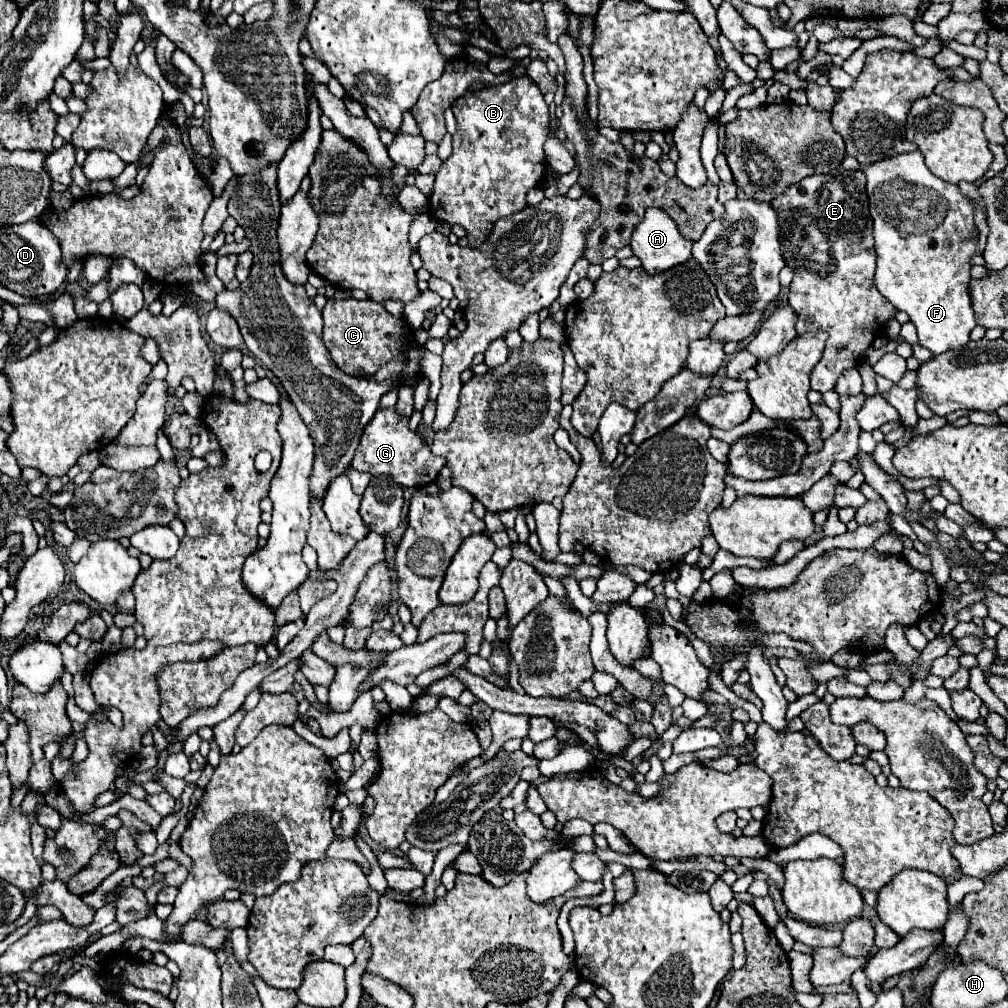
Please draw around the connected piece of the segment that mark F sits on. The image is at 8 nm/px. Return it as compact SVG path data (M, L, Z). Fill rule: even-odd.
M919 150L871 164L863 168L863 172L867 176L869 212L873 218L873 238L877 250L875 284L879 292L897 310L909 314L911 322L917 328L919 344L931 350L935 356L965 346L969 342L971 330L977 326L969 296L971 258L979 248L971 200L965 198L955 184L933 176L933 172L925 166Z

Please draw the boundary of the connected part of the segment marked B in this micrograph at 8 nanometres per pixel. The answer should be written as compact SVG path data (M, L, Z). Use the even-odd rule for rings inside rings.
M527 76L513 78L507 84L469 90L451 106L457 118L457 132L453 134L453 154L443 162L435 174L433 194L429 196L431 214L447 224L459 224L467 230L469 246L481 246L491 234L499 218L509 218L527 206L527 192L539 186L547 176L547 160L543 144L549 134L549 108L539 86Z

